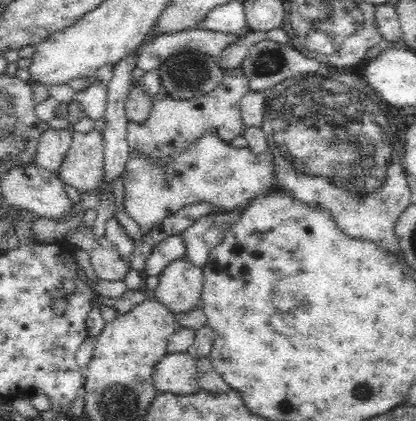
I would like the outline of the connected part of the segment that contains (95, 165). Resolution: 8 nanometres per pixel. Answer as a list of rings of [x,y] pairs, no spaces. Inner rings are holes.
[[[93,129],[89,134],[81,134],[81,132],[75,131],[71,147],[65,155],[60,170],[57,172],[61,182],[79,190],[80,194],[98,190],[103,174],[103,149],[103,134],[98,132],[97,129]]]

